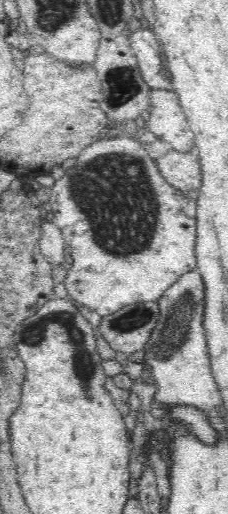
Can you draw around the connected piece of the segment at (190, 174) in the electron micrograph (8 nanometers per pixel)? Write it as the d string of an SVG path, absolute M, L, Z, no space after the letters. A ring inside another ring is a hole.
M170 149L165 155L156 159L156 166L160 174L182 192L187 193L201 185L200 161L198 155L190 151Z

